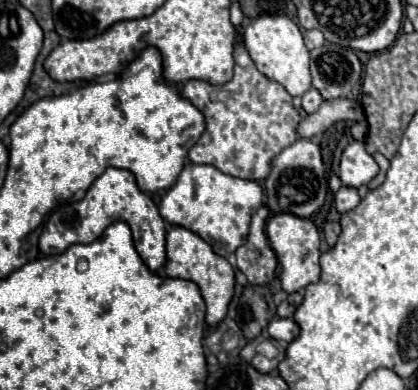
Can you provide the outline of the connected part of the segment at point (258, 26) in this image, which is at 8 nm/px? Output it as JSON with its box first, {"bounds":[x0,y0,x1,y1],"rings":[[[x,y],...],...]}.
{"bounds":[243,16,311,96],"rings":[[[261,16],[251,20],[243,32],[245,48],[255,62],[257,70],[273,82],[279,82],[291,96],[303,96],[311,88],[309,50],[303,44],[299,26],[287,16]]]}

